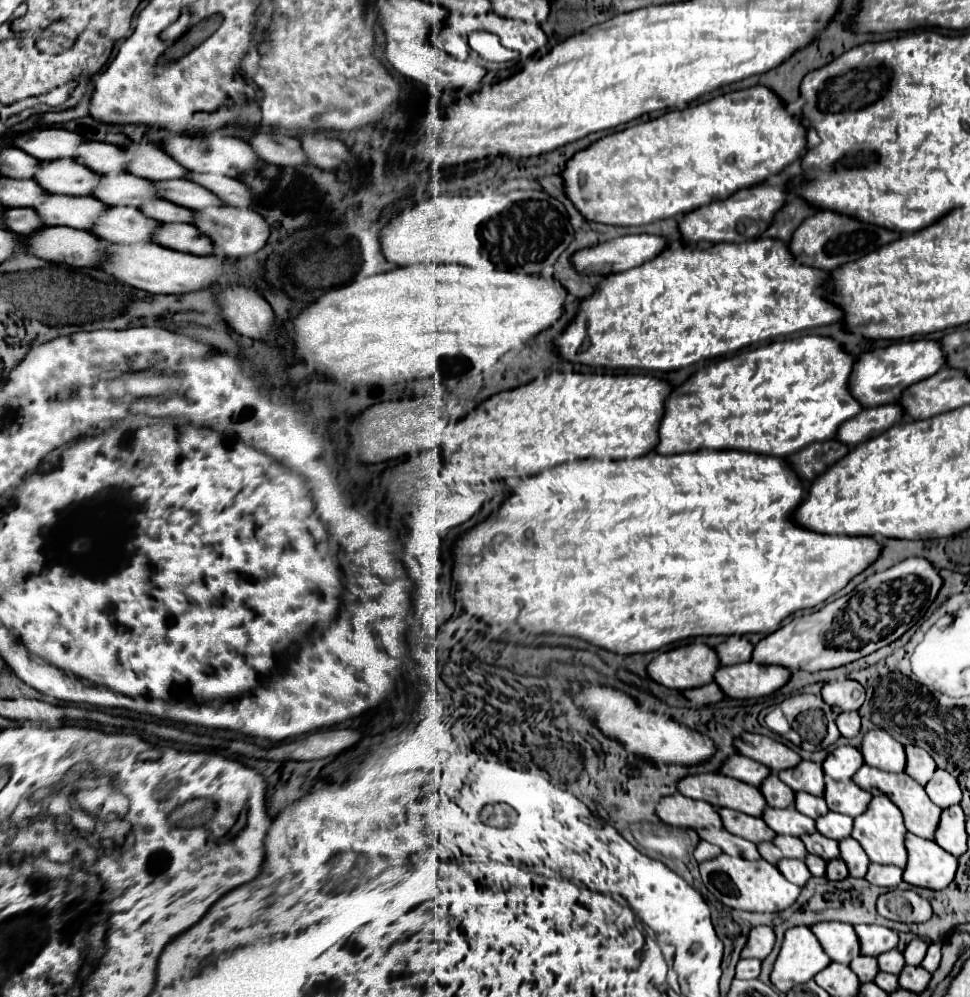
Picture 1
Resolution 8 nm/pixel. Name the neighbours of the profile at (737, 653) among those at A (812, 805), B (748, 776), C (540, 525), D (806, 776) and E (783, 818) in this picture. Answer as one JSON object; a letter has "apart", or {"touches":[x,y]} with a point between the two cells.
{"A":"apart","B":"apart","C":{"touches":[738,634]},"D":"apart","E":"apart"}

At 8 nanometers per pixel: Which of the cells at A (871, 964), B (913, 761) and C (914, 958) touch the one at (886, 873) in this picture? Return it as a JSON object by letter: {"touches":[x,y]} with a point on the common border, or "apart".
{"A":"apart","B":"apart","C":"apart"}

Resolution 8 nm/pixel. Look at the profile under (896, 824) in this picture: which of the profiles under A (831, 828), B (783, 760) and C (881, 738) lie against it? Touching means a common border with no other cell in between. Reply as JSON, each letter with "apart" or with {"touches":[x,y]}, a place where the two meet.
{"A":{"touches":[852,827]},"B":"apart","C":"apart"}

